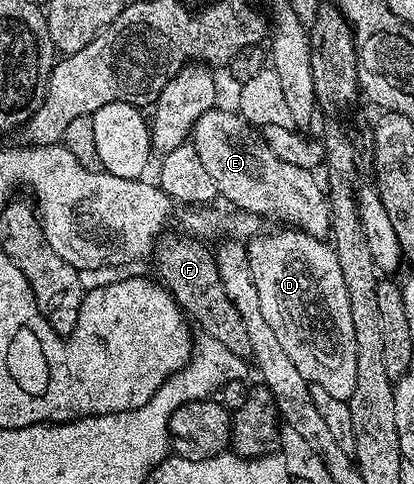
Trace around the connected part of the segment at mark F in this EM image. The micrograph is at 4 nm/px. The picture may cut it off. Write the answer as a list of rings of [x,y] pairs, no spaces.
[[[170,232],[161,233],[156,238],[154,245],[154,260],[158,262],[157,275],[164,284],[165,288],[175,298],[177,304],[185,313],[198,325],[201,326],[202,332],[205,335],[212,336],[222,342],[237,357],[246,360],[251,357],[253,352],[250,346],[250,338],[247,337],[246,326],[243,325],[241,315],[235,309],[233,302],[226,295],[226,290],[219,277],[218,266],[215,258],[215,253],[204,246],[201,239],[187,234],[170,234]]]

